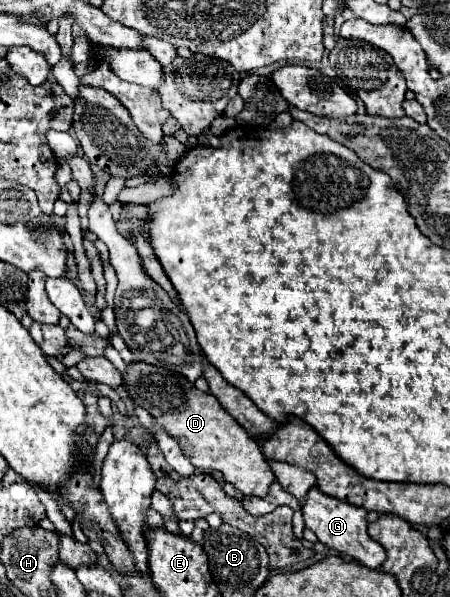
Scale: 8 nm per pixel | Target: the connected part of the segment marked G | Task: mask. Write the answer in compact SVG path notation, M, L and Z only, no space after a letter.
M312 487L306 495L306 503L302 507L304 513L304 525L306 529L314 531L318 541L324 543L326 547L336 549L342 555L352 557L354 561L370 567L370 569L380 569L382 561L386 559L386 551L382 549L382 545L378 545L378 541L374 541L368 533L366 533L366 509L358 509L356 505L350 505L346 501L340 501L336 497L324 495L320 493L318 487Z

